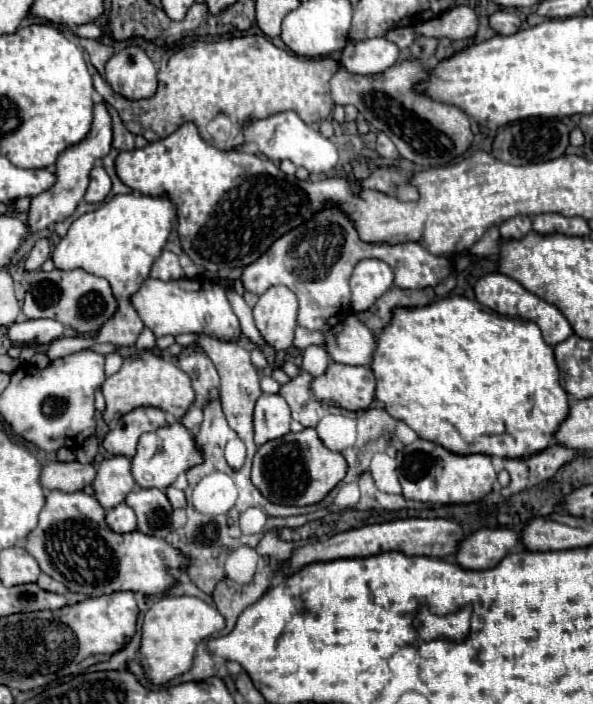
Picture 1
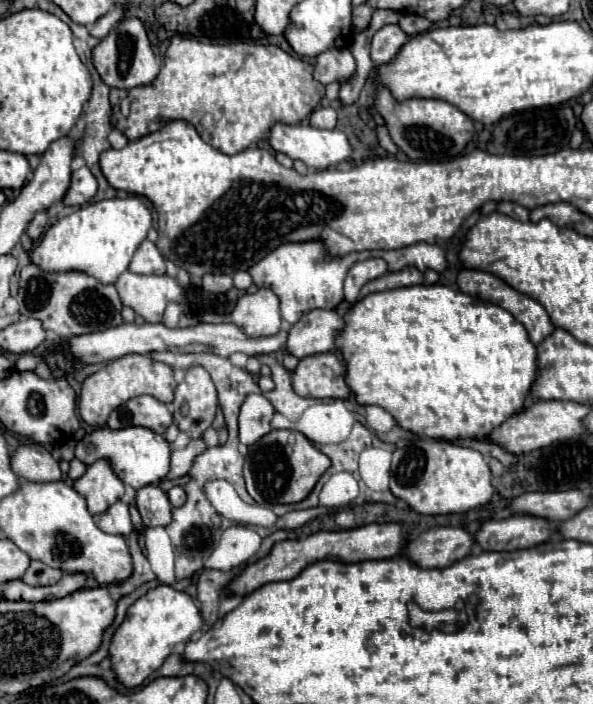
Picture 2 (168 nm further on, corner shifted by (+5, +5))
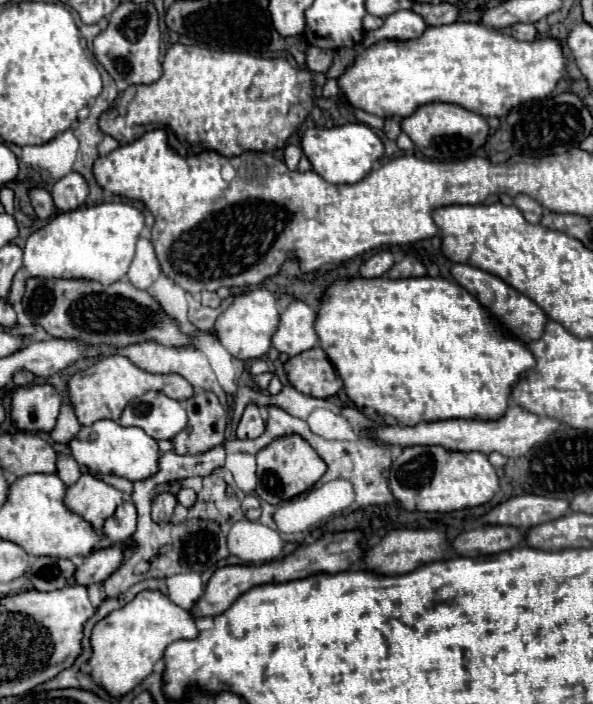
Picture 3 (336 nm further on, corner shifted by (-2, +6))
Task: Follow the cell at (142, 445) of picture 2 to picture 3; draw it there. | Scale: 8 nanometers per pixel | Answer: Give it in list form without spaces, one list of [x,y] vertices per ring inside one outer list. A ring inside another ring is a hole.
[[[98,420],[92,426],[84,426],[70,442],[72,458],[78,464],[98,474],[114,474],[130,482],[146,480],[158,472],[158,442],[152,440],[142,428],[124,428],[114,420]]]

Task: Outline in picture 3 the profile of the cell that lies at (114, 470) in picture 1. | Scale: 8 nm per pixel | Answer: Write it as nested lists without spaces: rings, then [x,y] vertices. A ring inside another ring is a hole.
[[[86,472],[74,486],[68,488],[64,502],[72,508],[72,512],[92,522],[94,528],[102,528],[104,520],[124,502],[124,494],[112,484]]]

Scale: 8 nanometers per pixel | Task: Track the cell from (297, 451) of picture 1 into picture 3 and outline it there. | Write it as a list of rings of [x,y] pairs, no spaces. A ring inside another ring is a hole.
[[[298,434],[290,436],[280,436],[272,440],[268,446],[264,446],[258,454],[258,470],[256,470],[256,494],[268,502],[268,504],[278,504],[284,500],[290,500],[306,490],[310,490],[326,472],[326,462],[318,456],[318,452]]]

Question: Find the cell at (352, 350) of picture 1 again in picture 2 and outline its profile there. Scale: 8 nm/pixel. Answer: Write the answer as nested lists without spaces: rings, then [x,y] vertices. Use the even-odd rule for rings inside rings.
[[[313,309],[313,313],[305,313],[297,325],[291,325],[285,349],[299,359],[335,351],[335,335],[341,327],[343,321],[335,311]]]

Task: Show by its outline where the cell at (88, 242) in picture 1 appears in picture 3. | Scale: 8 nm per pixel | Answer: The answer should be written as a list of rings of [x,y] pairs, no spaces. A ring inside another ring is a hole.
[[[102,202],[96,206],[82,206],[72,212],[62,212],[50,218],[46,226],[34,230],[24,246],[24,266],[30,276],[52,276],[52,278],[86,278],[100,284],[114,284],[124,278],[136,252],[138,236],[144,228],[144,214],[140,208],[126,202]]]

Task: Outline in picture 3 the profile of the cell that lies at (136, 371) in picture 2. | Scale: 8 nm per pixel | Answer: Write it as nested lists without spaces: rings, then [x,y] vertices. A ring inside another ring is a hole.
[[[120,354],[106,356],[104,360],[98,360],[94,366],[74,374],[70,378],[68,388],[70,388],[70,402],[76,408],[76,416],[82,426],[90,426],[90,424],[104,420],[104,418],[118,420],[124,406],[132,398],[138,398],[148,390],[162,392],[174,400],[188,400],[188,396],[194,394],[194,388],[180,374],[152,374],[152,372],[138,368],[126,356],[120,356]]]

